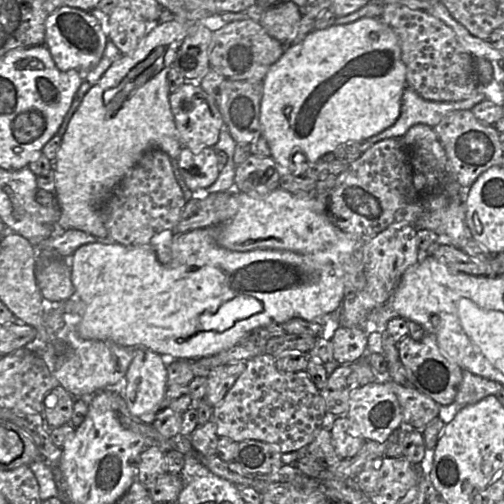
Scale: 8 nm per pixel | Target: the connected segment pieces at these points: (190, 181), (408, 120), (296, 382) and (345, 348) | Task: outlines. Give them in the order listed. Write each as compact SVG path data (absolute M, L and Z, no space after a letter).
M183 147L177 160L182 177L192 191L211 186L219 176L216 149L213 147L201 151Z
M406 86L397 121L391 127L363 141L360 148L366 151L379 141L402 138L415 124L426 124L434 128L447 114L458 110L471 110L485 99L484 93L476 92L471 97L461 101L435 102L423 99L411 87Z
M263 353L246 361L245 370L221 402L212 407L211 421L215 423L219 437L227 437L237 443L249 439L263 441L275 445L281 453L304 452L322 427L326 411L320 391L305 370L296 373L280 372L276 368L275 357Z
M363 327L336 328L331 338L333 359L343 363L352 363L365 357L367 353L368 334Z

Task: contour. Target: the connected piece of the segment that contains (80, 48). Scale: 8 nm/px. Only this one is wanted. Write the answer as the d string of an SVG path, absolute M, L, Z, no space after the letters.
M61 6L49 15L45 21L45 45L57 68L61 71L74 69L86 72L94 68L103 56L107 41L106 27L91 12L86 12L79 8Z

